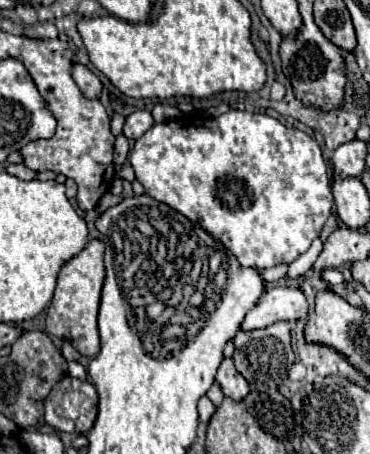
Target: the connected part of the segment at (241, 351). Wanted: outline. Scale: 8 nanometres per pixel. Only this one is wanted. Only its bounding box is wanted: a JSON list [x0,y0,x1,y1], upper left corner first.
[232,321,294,393]

